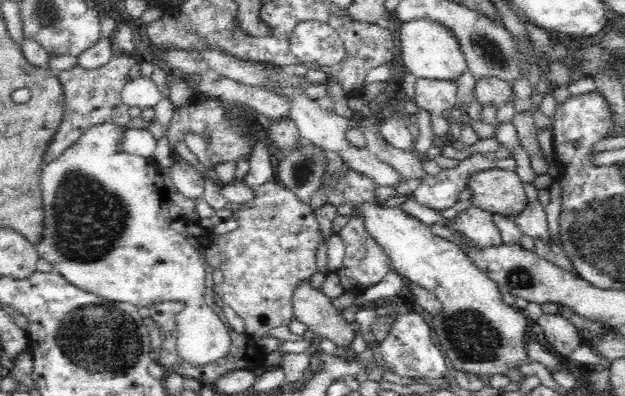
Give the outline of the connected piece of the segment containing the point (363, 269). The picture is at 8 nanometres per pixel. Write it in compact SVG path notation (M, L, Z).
M357 216L349 220L349 222L336 232L345 243L345 254L341 268L336 270L339 275L341 285L347 291L360 293L369 286L381 282L381 279L392 270L390 258L385 254L385 251L379 246L379 243L371 238L367 229L365 229L365 221L363 217Z

